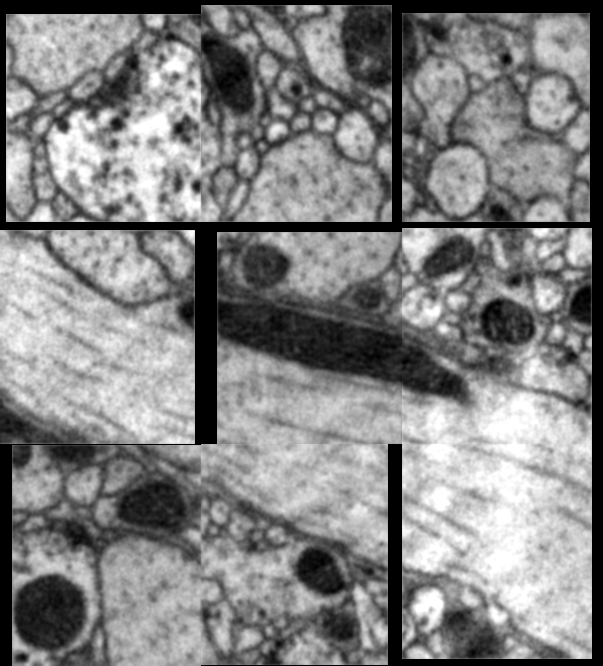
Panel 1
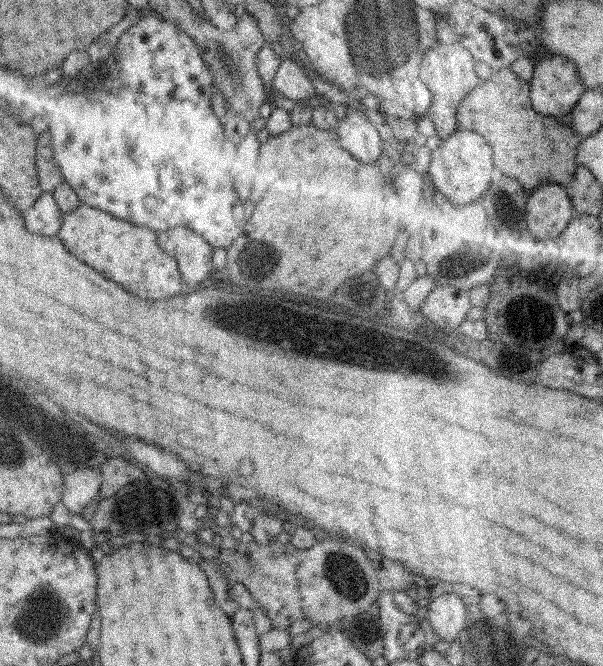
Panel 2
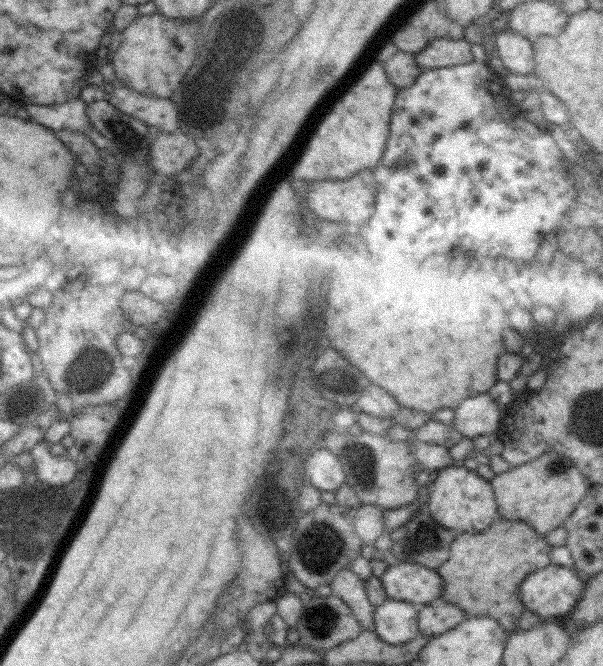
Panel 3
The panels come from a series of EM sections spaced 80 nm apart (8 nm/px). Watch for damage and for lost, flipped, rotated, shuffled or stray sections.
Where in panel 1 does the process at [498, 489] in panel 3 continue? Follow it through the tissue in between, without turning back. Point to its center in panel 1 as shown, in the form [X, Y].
[441, 84]

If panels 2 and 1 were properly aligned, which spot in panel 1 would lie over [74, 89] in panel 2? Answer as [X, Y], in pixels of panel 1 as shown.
[90, 104]

